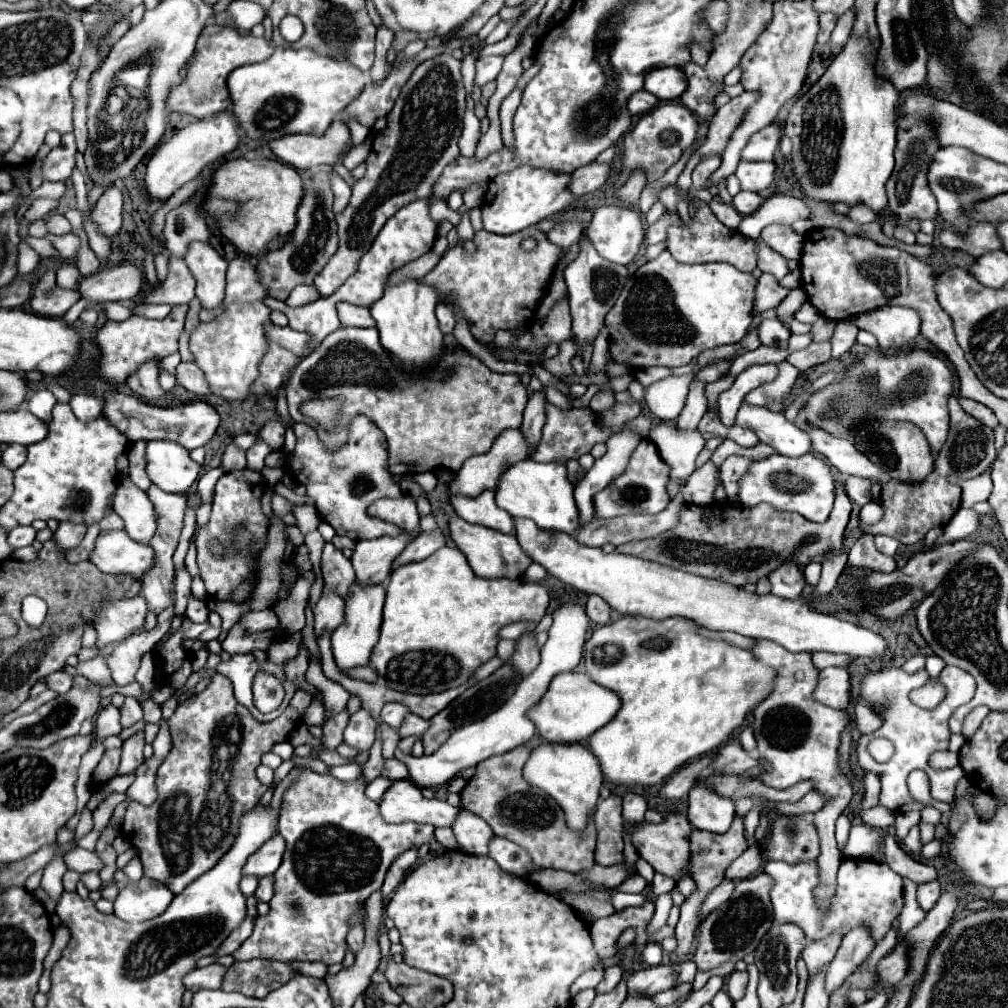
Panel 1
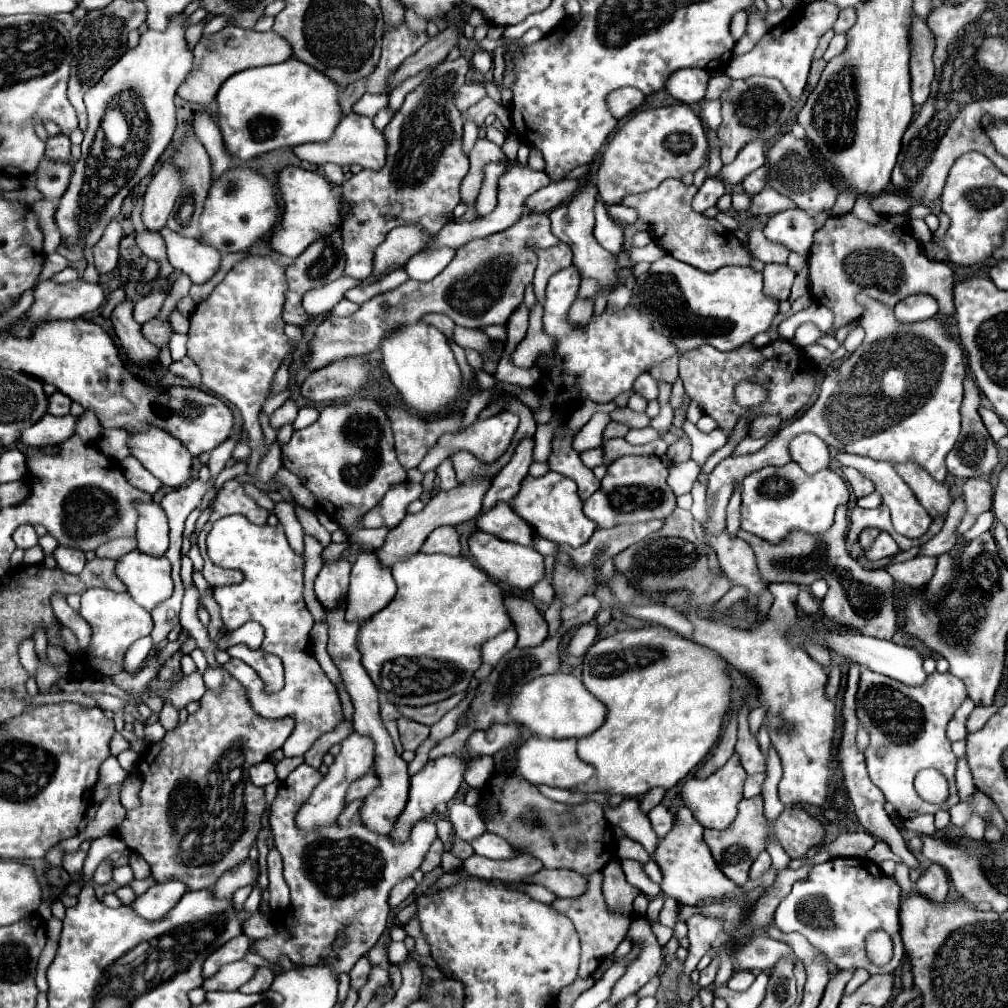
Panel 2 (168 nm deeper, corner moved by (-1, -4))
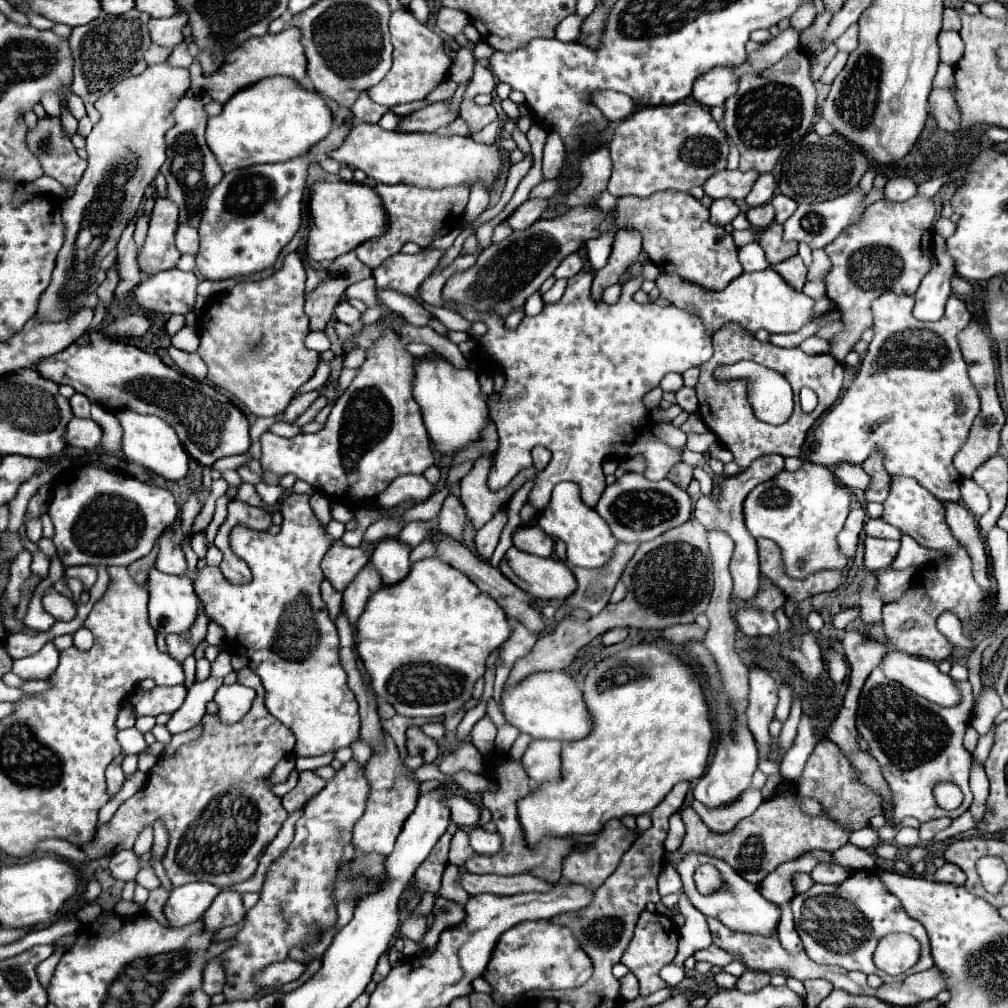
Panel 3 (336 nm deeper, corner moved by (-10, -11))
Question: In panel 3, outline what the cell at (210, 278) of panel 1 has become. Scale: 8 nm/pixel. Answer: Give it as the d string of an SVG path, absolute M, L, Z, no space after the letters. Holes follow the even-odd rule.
M178 226L176 232L176 248L180 254L198 254L198 230L192 230L192 226Z

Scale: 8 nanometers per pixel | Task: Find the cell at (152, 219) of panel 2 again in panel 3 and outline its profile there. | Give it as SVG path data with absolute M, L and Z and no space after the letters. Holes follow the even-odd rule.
M156 198L156 206L150 216L150 228L144 248L138 256L140 270L146 274L158 274L174 268L180 252L174 246L174 234L178 230L178 206L168 198Z

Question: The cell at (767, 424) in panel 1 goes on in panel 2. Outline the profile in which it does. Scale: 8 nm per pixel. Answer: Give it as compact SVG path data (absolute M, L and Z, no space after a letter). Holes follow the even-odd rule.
M803 433L795 437L789 443L789 449L791 449L793 461L797 461L807 473L829 469L833 461L829 455L829 447L817 435L811 435L811 433Z

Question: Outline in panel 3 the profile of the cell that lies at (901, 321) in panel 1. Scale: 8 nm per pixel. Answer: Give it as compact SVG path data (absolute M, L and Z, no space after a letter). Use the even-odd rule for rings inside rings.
M936 236L934 244L934 256L932 256L932 270L924 276L918 292L916 292L916 304L914 304L914 318L936 322L944 316L944 306L950 296L950 276L952 260L948 254L944 254L944 238Z

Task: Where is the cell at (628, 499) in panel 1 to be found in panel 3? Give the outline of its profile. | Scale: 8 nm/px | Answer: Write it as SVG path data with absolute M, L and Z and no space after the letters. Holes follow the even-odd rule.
M628 472L608 486L594 506L594 510L608 522L612 534L620 542L648 542L670 528L684 524L692 516L690 496L668 478L650 482L644 474Z

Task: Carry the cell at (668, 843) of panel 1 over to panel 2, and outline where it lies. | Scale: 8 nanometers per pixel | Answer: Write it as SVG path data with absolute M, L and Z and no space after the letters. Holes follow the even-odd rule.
M681 807L677 811L673 829L669 831L669 835L659 839L655 861L663 871L663 883L661 883L663 893L675 899L677 903L697 905L697 903L711 903L715 899L733 899L735 903L747 901L747 893L739 885L731 883L717 867L707 843L703 841L703 825L691 815L689 807Z

